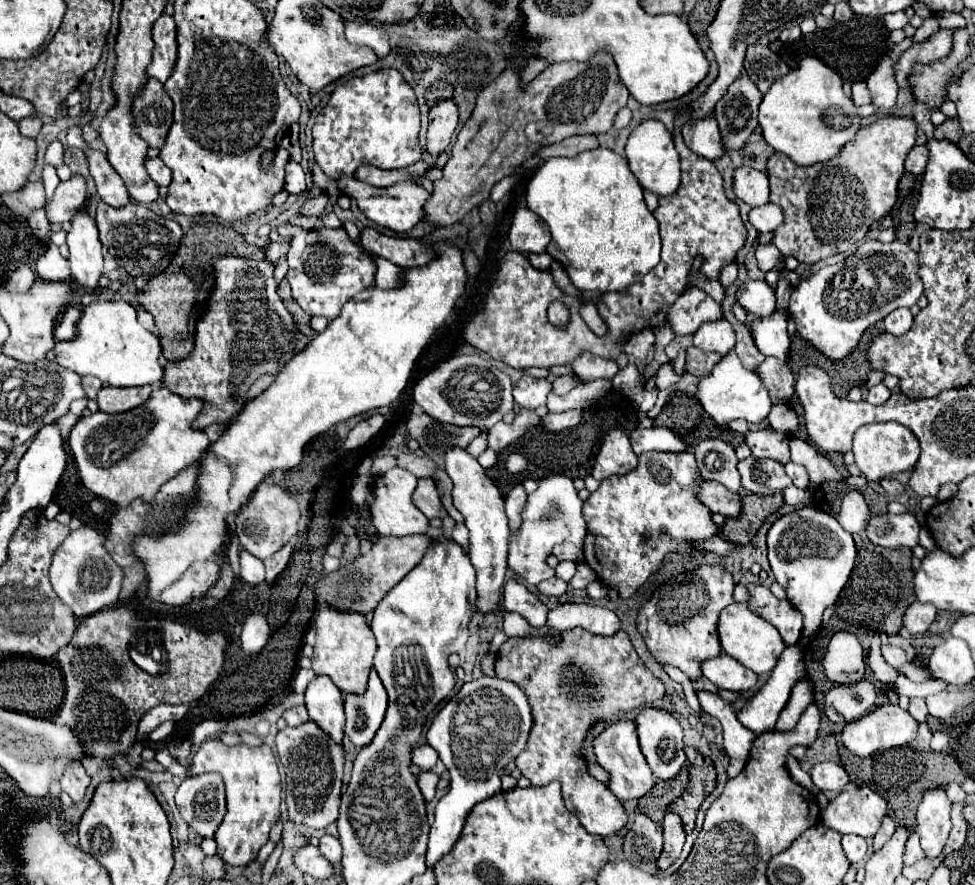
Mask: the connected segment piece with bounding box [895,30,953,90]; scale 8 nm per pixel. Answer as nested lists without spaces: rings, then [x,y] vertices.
[[[937,30],[933,36],[929,36],[927,40],[919,42],[919,44],[913,44],[909,50],[905,50],[895,66],[895,76],[897,76],[897,82],[903,90],[907,90],[909,82],[909,74],[911,74],[911,68],[915,62],[923,62],[923,64],[929,64],[929,62],[937,62],[941,58],[945,58],[953,48],[953,30]]]

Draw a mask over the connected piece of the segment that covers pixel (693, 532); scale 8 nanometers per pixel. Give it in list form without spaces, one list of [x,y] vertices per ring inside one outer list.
[[[691,450],[683,452],[643,452],[635,470],[627,474],[615,474],[601,482],[601,486],[589,496],[583,506],[583,516],[587,522],[587,542],[585,542],[585,562],[597,572],[599,580],[607,586],[617,588],[621,598],[631,598],[641,584],[659,568],[669,552],[691,554],[689,540],[711,538],[719,534],[719,528],[711,520],[711,512],[697,500],[697,486],[701,484],[695,456]]]

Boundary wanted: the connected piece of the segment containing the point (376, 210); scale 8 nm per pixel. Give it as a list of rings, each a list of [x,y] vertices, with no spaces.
[[[353,176],[351,178],[337,178],[337,188],[339,188],[341,194],[347,194],[347,196],[355,198],[359,210],[369,220],[373,220],[379,226],[391,228],[395,232],[409,232],[411,228],[415,228],[417,224],[421,224],[423,218],[425,218],[425,210],[423,210],[425,202],[431,196],[425,188],[421,188],[421,186],[413,184],[413,182],[397,182],[393,186],[377,188],[377,186],[361,182],[361,180],[353,178]]]

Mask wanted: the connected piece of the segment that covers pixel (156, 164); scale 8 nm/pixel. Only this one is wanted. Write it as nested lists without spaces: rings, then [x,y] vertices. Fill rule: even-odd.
[[[149,158],[149,160],[145,162],[145,168],[147,168],[149,176],[151,176],[159,186],[167,188],[167,186],[171,184],[171,170],[163,164],[161,158]]]

